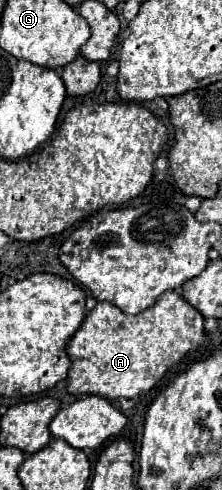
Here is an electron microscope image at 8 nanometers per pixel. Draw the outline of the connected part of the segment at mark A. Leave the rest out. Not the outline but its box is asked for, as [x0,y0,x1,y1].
[66,290,204,400]

